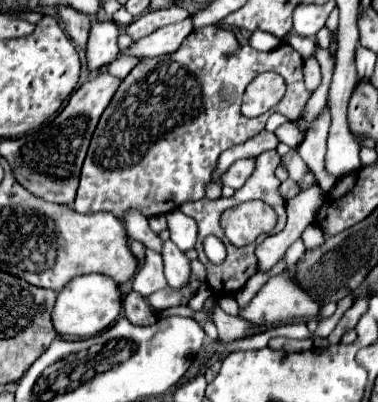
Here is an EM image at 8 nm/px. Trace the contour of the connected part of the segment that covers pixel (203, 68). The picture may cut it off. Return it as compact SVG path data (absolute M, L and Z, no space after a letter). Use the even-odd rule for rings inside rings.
M218 27L194 29L182 43L180 51L176 51L174 55L142 57L138 65L128 73L128 77L120 83L118 91L114 93L112 101L108 103L98 121L82 167L80 187L72 209L78 213L108 211L120 221L124 221L124 215L130 209L140 211L144 217L156 217L178 209L186 201L202 199L204 187L212 181L212 171L222 151L258 135L274 111L286 115L290 121L302 115L302 107L310 97L302 79L302 63L304 59L300 57L300 53L294 51L288 43L268 53L256 49L242 49L234 33L218 35ZM266 71L276 71L284 77L286 93L272 111L254 119L246 119L240 113L242 95L248 83L256 75Z

